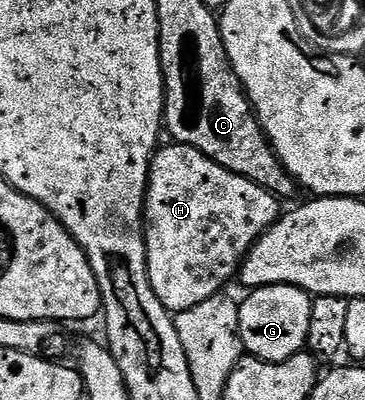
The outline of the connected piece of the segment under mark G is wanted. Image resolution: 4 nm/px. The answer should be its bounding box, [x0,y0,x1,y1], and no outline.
[239,286,312,362]

